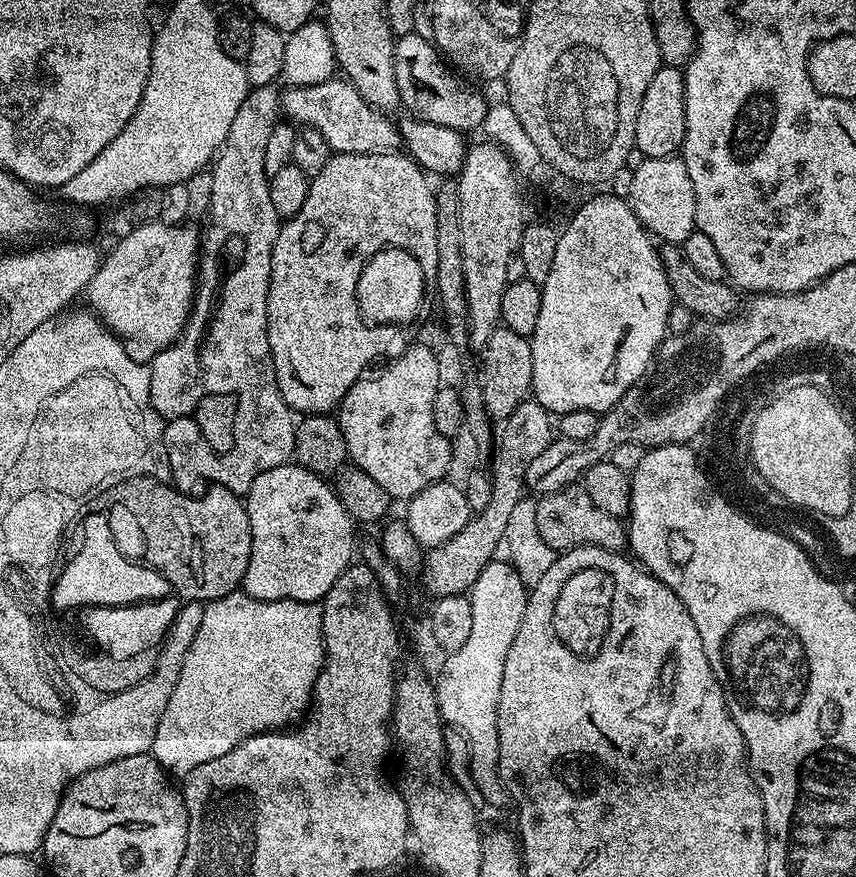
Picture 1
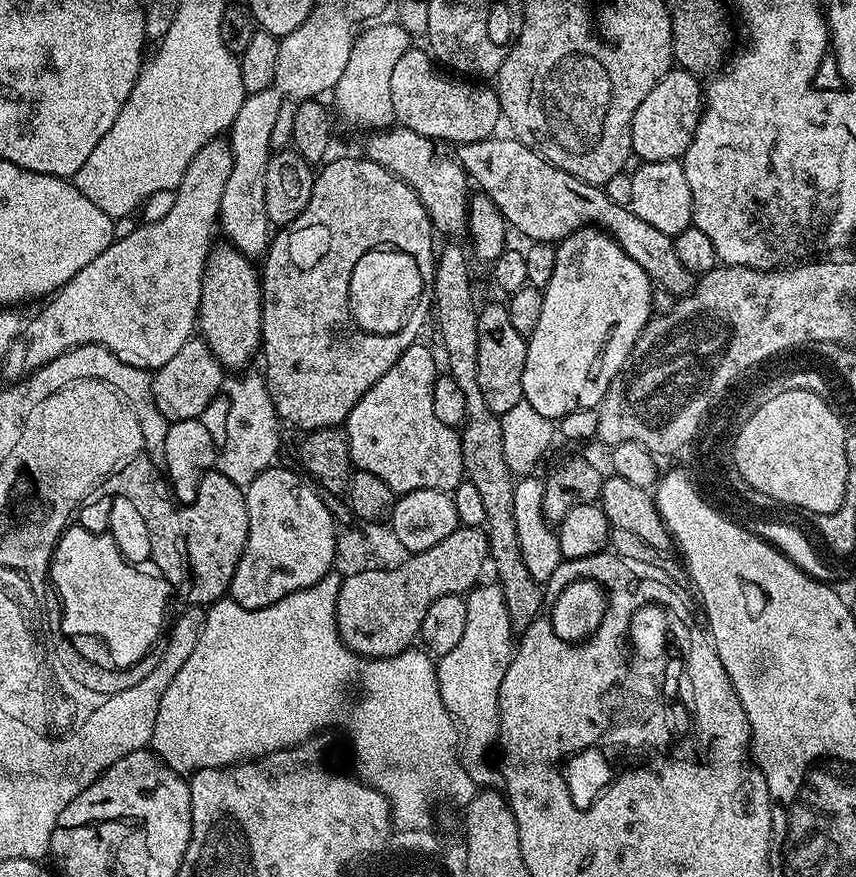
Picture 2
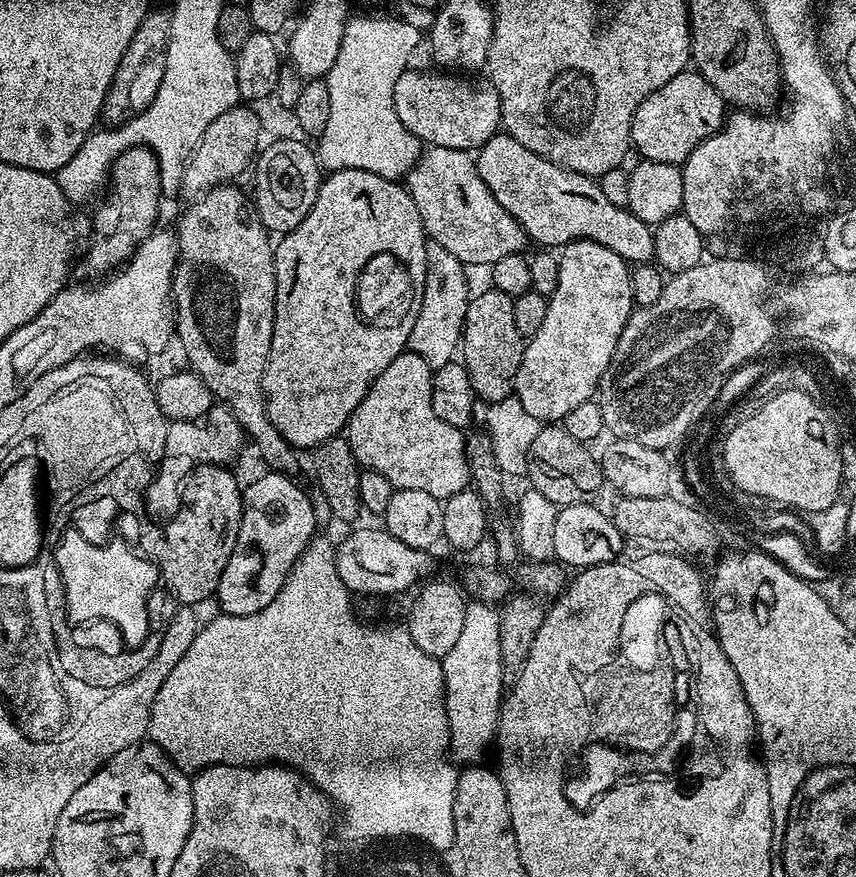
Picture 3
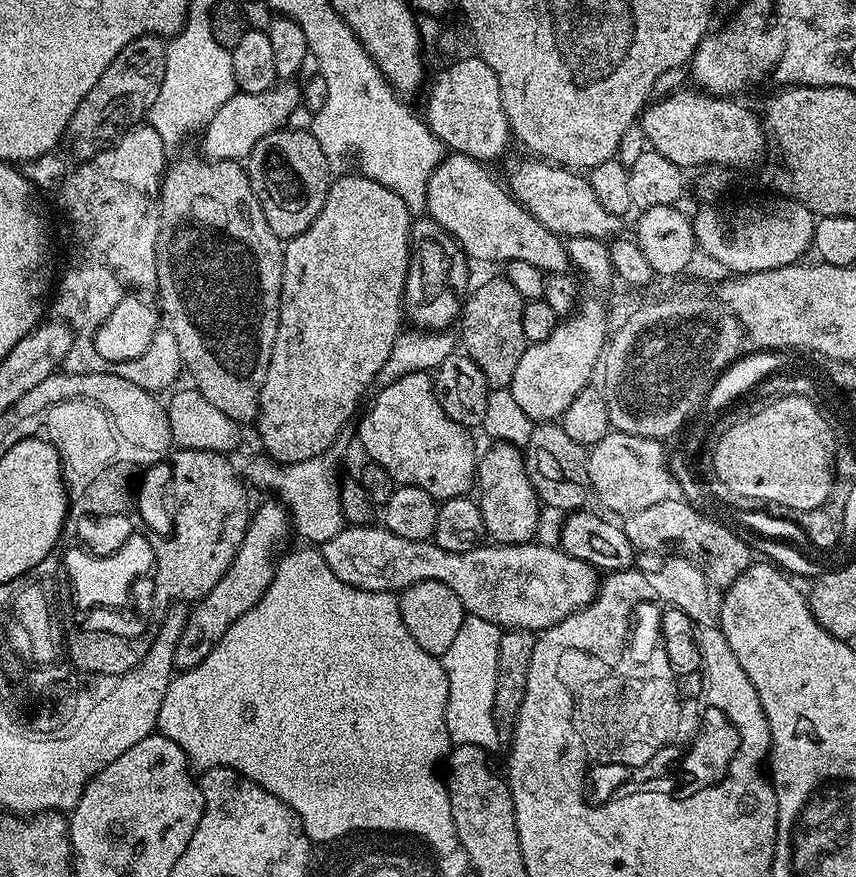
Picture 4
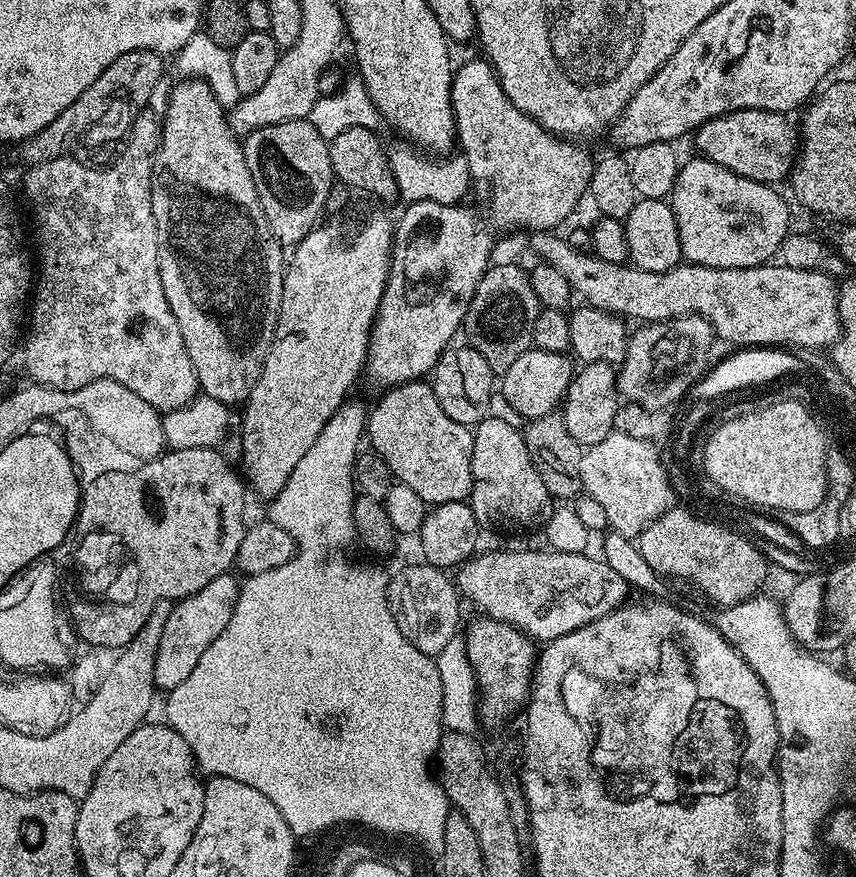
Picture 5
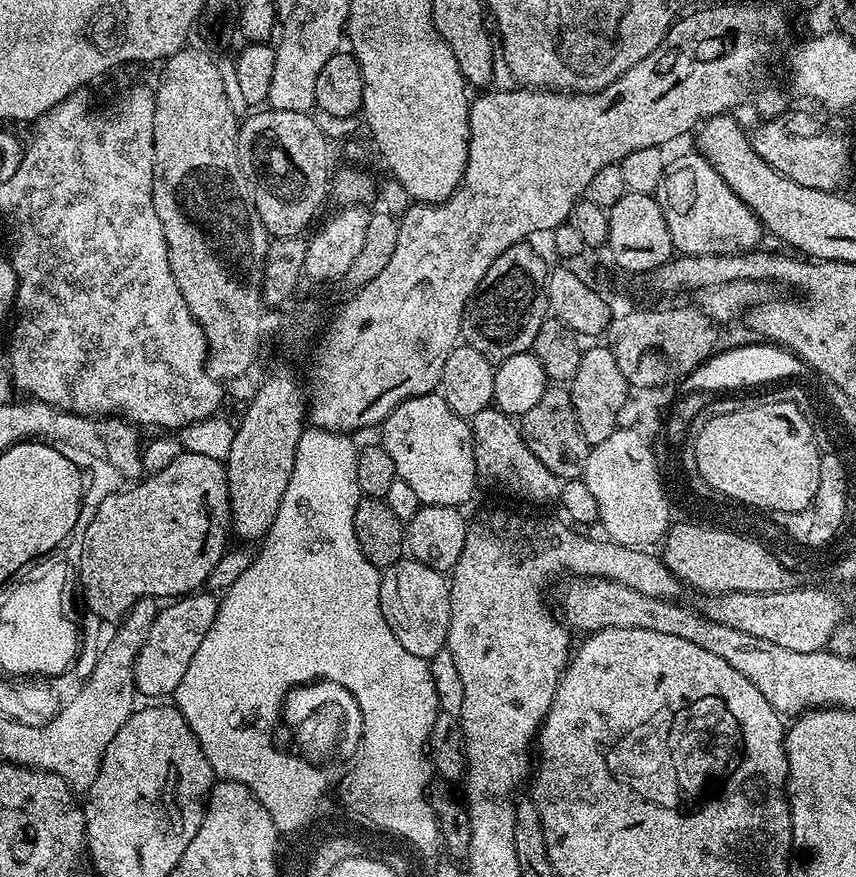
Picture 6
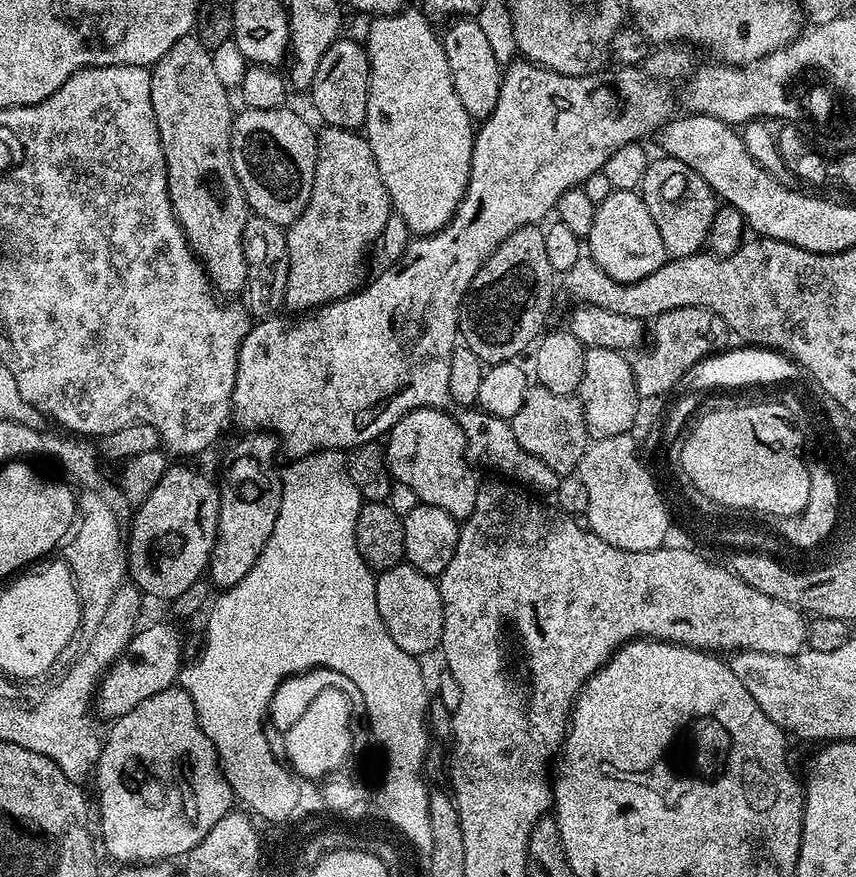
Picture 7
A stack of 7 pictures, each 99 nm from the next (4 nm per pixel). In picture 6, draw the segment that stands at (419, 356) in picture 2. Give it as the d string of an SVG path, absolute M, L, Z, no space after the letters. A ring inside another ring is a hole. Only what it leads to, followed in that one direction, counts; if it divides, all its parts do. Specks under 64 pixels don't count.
M439 391L403 400L379 425L379 432L379 443L390 454L398 479L415 490L421 505L463 509L471 502L478 485L472 425L450 410Z

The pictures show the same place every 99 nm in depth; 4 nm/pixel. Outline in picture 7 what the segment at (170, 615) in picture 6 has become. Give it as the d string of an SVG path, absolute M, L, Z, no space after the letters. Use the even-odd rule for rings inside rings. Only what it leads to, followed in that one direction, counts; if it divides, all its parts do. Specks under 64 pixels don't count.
M152 624L149 628L141 627L132 637L131 643L126 649L126 654L113 661L108 669L98 681L98 706L100 702L100 712L109 718L115 718L134 710L138 702L150 698L150 694L158 694L162 690L173 687L177 683L182 671L180 659L184 656L184 640L180 637L180 632L176 628L171 628L168 624Z

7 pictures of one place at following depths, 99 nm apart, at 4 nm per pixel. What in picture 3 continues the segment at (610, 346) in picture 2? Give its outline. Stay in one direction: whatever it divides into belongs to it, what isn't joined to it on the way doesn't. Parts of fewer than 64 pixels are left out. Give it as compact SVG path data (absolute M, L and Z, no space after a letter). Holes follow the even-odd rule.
M573 240L563 245L558 259L558 286L554 294L548 297L546 318L538 334L531 336L524 345L524 357L514 393L526 411L541 422L563 421L574 406L582 406L582 402L597 395L604 372L610 366L610 358L614 358L618 338L634 311L630 265L627 260L614 254L614 250L606 250L606 246L593 240Z

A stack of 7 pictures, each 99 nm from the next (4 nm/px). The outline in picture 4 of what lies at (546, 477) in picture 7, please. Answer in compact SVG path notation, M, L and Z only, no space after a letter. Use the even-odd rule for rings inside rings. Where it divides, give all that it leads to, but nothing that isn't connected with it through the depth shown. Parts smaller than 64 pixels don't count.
M492 442L488 445L490 445L489 448L485 452L483 449L476 461L476 482L474 485L474 492L478 497L478 503L482 510L485 533L498 544L533 543L536 540L536 527L539 522L542 501L537 496L534 486L528 477L528 471L524 465L525 453L512 444Z

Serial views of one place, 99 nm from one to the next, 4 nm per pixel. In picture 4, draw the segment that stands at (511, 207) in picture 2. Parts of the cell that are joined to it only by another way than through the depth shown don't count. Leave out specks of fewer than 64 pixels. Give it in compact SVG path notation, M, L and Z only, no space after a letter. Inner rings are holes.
M540 158L528 159L532 160L516 160L509 166L506 187L530 215L542 222L542 226L561 238L592 236L595 240L604 240L615 237L621 231L621 217L610 214L610 210L598 202L587 175Z

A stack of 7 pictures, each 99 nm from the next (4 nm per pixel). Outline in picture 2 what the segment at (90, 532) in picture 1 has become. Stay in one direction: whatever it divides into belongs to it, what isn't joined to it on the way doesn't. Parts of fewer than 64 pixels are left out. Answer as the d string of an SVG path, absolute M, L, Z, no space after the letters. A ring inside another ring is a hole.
M79 527L65 528L56 542L56 549L52 552L48 575L51 587L56 587L56 592L60 595L58 606L69 618L80 616L78 629L88 639L86 654L89 665L97 669L128 668L138 663L161 643L166 632L164 615L168 612L168 596L173 595L172 587L164 576L152 570L145 570L141 565L132 564L127 560L118 550L111 534L82 534Z

